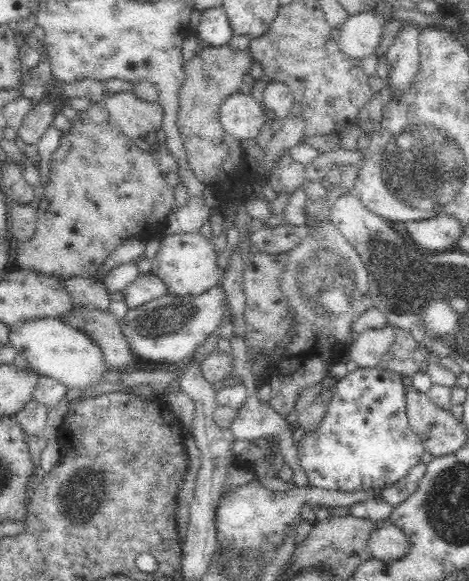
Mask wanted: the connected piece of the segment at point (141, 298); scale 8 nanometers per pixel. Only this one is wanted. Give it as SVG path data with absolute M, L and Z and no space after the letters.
M149 272L145 275L139 274L136 280L130 281L125 286L123 292L124 300L132 309L168 295L168 287L160 277Z

